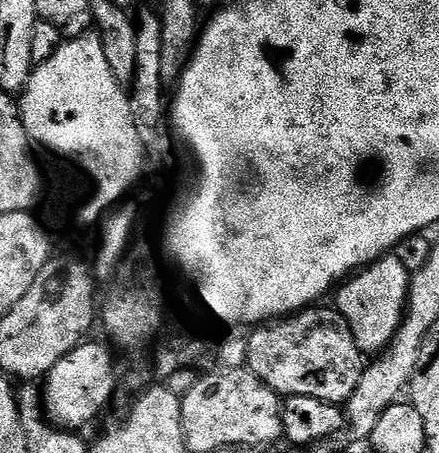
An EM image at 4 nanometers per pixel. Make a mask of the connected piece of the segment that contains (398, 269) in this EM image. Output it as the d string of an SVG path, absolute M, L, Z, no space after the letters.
M388 254L382 256L374 264L368 264L366 268L354 273L338 285L337 291L334 293L334 296L336 295L335 301L333 301L334 307L339 315L345 318L345 322L349 322L349 326L353 330L353 338L357 338L357 346L364 354L382 353L395 343L395 338L403 326L403 318L407 315L407 295L411 289L412 275L394 254Z

